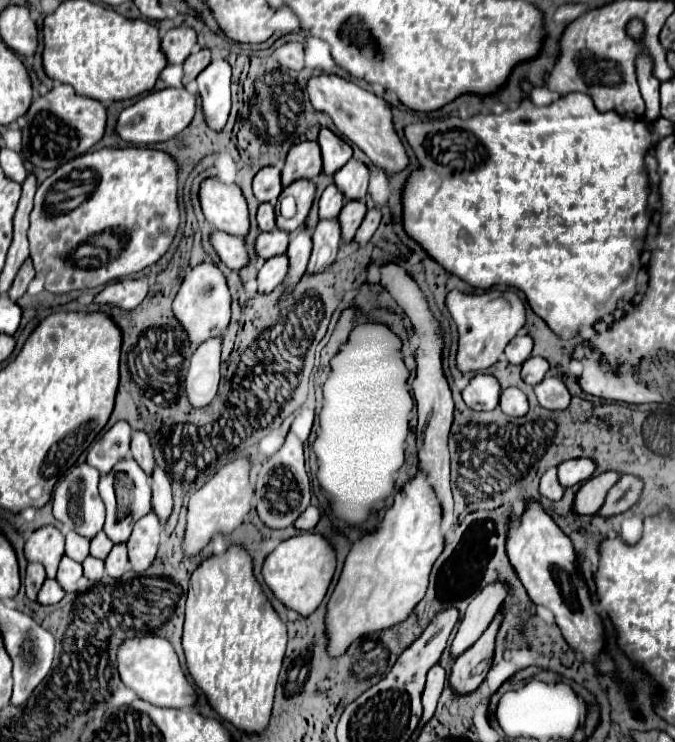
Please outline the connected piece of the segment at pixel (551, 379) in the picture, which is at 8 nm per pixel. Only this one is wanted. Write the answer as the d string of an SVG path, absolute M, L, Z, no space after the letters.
M547 375L539 385L535 385L535 393L545 409L567 409L571 401L571 393L563 379L555 375Z

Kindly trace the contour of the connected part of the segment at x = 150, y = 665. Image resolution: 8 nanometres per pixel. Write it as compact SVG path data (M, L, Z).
M147 635L147 637L135 637L125 641L117 651L117 669L119 669L121 681L129 689L133 689L141 699L157 707L191 709L197 705L197 699L199 699L197 687L187 679L187 673L183 671L173 645L163 637Z

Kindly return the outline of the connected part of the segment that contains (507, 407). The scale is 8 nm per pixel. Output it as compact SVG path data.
M517 387L505 389L501 393L501 409L503 409L503 413L507 413L511 417L523 417L529 411L529 403L527 403L525 393Z

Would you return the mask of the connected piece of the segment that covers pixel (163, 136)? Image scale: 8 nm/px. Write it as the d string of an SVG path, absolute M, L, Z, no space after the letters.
M183 85L181 87L167 87L163 91L153 91L143 97L139 97L131 107L123 109L123 113L117 119L117 135L133 145L153 145L161 141L169 141L177 133L181 133L185 127L191 125L195 111L199 105L199 95L187 91Z

